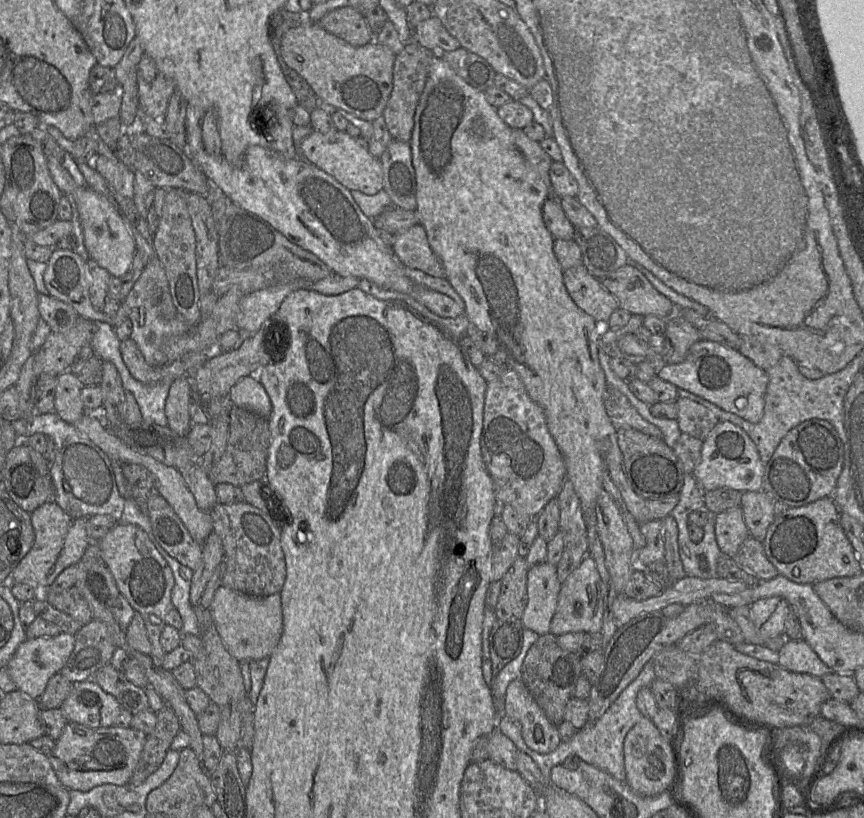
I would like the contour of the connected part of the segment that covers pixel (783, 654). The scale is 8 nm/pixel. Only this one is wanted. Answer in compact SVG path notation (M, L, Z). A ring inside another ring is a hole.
M787 639L778 652L779 665L789 671L822 677L831 672L804 640Z

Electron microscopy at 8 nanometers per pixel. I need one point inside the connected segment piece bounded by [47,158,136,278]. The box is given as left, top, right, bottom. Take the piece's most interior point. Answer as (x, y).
(109, 242)

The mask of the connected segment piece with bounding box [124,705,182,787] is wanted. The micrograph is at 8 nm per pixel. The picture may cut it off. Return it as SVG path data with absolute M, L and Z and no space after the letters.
M165 705L157 713L157 723L154 731L146 735L146 742L139 761L129 780L124 786L138 786L142 784L162 764L173 738L182 729L174 711Z

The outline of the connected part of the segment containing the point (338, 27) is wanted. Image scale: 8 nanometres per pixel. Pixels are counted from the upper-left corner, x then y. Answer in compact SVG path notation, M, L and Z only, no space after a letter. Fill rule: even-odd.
M349 5L328 12L317 23L326 31L355 47L374 40L365 16Z

